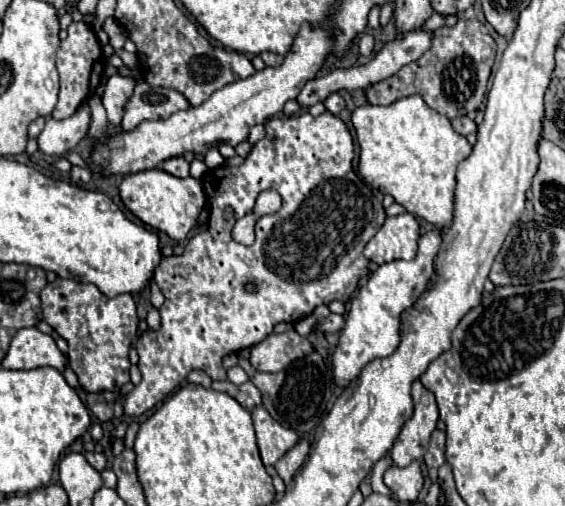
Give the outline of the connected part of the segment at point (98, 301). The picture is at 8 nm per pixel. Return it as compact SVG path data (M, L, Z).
M57 277L41 291L43 319L69 343L69 367L87 393L119 391L129 381L129 345L137 337L137 311L131 295L107 297L93 283Z

